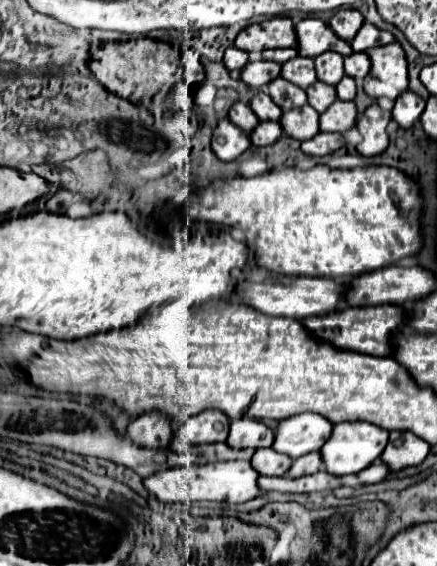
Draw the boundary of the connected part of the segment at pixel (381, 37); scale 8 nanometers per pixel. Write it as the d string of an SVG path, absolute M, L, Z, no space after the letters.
M363 23L363 27L359 29L359 33L355 35L351 47L353 47L353 51L367 51L367 49L373 49L373 47L389 45L393 41L395 41L393 33L381 31L373 23Z

